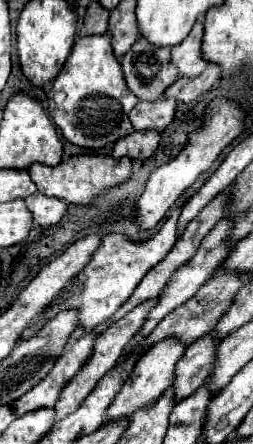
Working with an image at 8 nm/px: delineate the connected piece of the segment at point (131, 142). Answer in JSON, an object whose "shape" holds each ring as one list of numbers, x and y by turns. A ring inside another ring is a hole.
{"shape":[[143,130,143,132,131,132,125,138,119,138,111,150,115,158,119,156,131,156,131,158,147,158,153,154,153,150,159,144,161,134,155,130]]}

